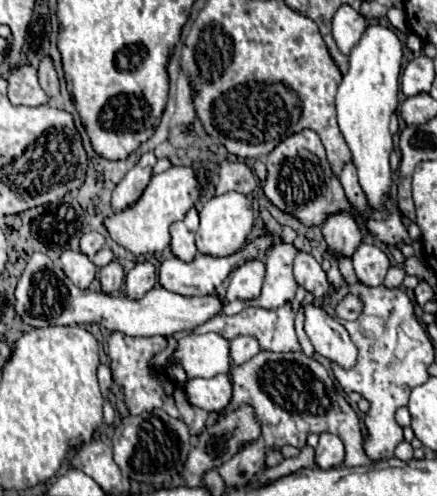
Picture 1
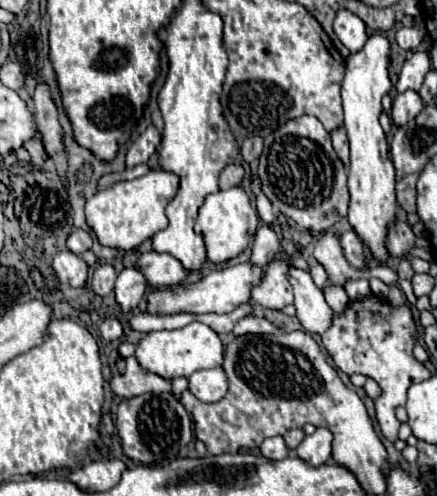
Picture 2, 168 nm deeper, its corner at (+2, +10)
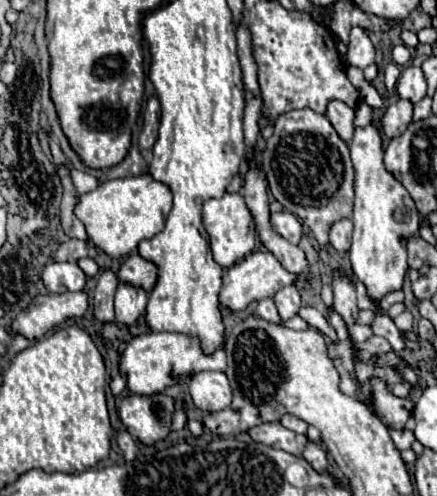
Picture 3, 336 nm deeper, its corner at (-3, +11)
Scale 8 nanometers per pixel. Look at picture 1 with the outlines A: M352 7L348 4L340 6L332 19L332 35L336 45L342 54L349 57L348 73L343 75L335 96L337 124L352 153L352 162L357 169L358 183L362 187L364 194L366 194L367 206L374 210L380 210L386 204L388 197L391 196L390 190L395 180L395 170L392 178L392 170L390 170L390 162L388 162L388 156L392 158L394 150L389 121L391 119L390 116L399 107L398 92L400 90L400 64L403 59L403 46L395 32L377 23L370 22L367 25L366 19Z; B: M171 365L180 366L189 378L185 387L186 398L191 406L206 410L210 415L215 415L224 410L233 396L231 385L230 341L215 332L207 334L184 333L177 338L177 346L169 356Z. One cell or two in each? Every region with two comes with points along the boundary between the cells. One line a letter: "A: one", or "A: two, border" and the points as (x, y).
A: two, border (367, 25), (361, 37), (351, 48), (349, 56)
B: two, border (228, 373), (222, 372), (207, 378), (204, 376), (193, 377), (189, 380)

